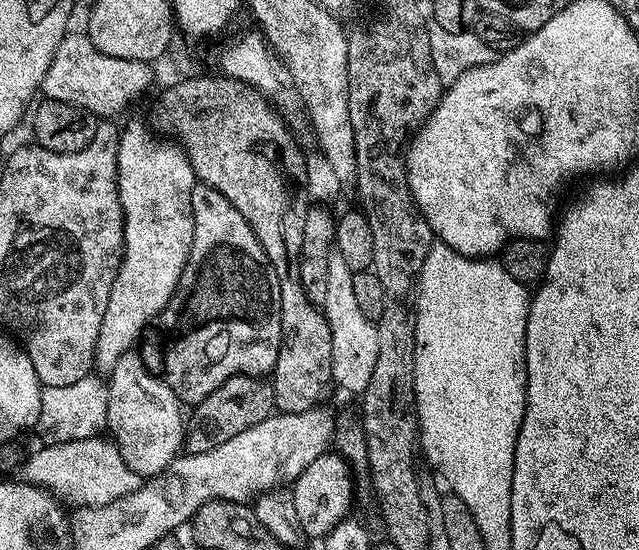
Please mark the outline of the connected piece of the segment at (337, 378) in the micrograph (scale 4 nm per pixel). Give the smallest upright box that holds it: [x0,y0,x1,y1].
[323,254,379,394]

